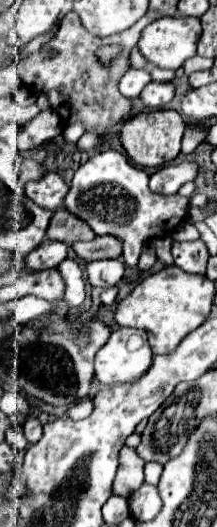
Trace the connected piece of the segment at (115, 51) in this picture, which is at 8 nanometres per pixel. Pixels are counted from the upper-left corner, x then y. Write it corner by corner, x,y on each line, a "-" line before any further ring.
106,45
106,47
102,47
102,49
98,49
98,53
96,53
96,57
98,57
98,61
104,65
104,67
108,67
118,55
120,55
120,47
118,45

